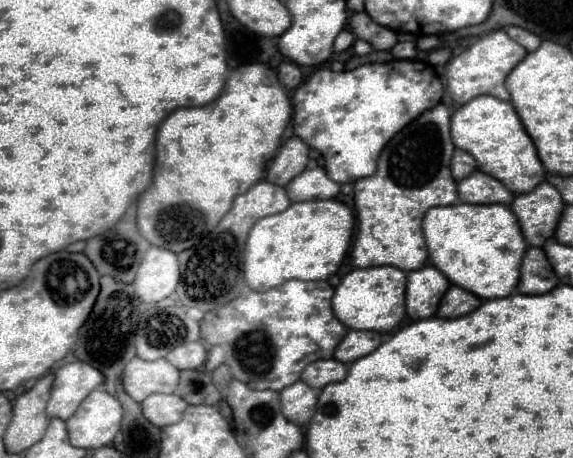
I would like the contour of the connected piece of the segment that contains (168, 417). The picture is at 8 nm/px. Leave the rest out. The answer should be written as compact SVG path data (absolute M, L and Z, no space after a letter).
M153 394L145 398L141 406L143 406L145 418L153 422L155 426L163 428L163 426L169 426L181 420L189 404L185 404L185 400L181 400L181 396L177 394Z

